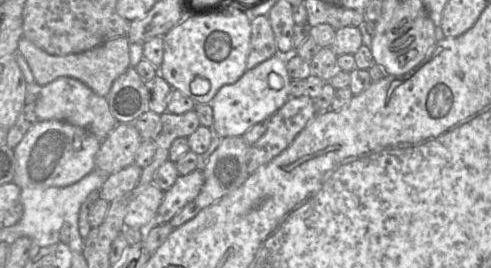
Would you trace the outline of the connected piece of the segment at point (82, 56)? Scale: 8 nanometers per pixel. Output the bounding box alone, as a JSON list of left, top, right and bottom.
[18,36,131,97]

